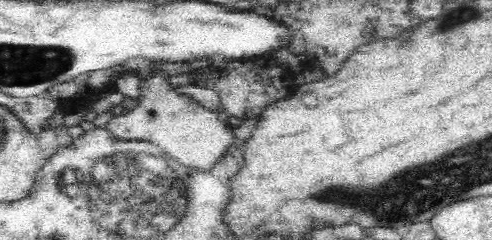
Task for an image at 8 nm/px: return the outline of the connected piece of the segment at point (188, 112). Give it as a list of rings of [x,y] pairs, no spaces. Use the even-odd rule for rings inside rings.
[[[159,69],[153,71],[151,77],[139,81],[137,107],[113,116],[106,129],[118,140],[151,142],[182,166],[199,171],[209,171],[230,147],[236,146],[231,133],[233,127],[220,121],[215,111],[199,105],[189,95],[176,93],[169,83],[169,75]]]

